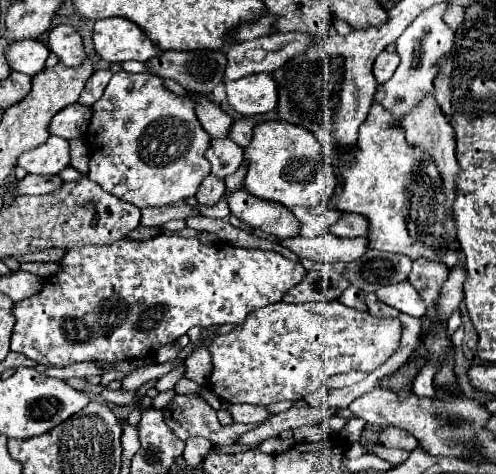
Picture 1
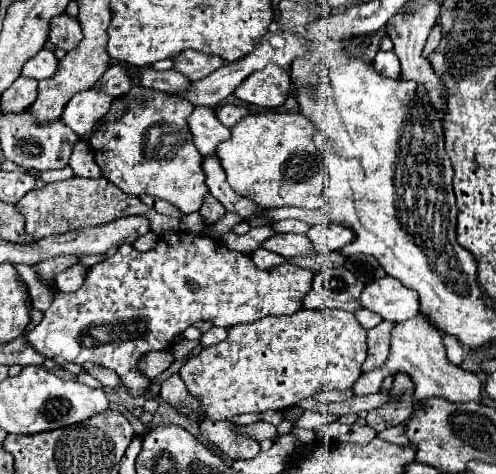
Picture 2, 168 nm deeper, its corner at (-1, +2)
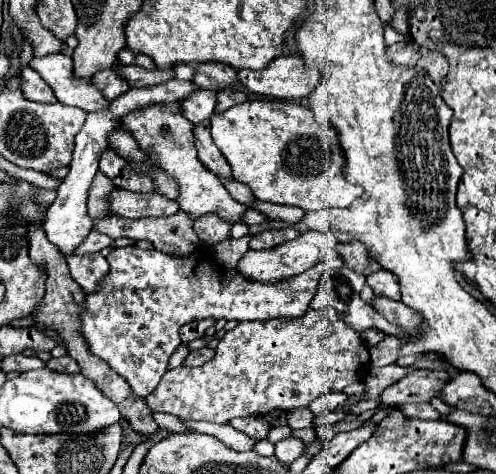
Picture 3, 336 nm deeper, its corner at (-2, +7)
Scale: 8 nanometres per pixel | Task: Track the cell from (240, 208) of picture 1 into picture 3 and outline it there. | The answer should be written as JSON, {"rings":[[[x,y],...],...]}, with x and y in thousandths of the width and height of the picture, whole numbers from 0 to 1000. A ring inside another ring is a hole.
{"rings":[[[403,262],[391,270],[391,287],[395,287],[395,316],[399,316],[399,333],[407,338],[407,346],[440,367],[452,380],[464,380],[464,350],[456,346],[456,333],[448,329],[448,321],[435,312],[427,287],[423,287],[423,262]]]}

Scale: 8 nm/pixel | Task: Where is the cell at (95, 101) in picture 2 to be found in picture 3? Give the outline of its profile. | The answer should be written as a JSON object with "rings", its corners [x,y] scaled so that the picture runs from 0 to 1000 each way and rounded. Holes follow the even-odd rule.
{"rings":[[[226,143],[190,156],[190,160],[185,160],[185,177],[190,177],[190,186],[198,186],[198,194],[206,194],[206,203],[214,203],[218,211],[230,211],[234,203],[250,198],[250,194],[262,186],[262,181],[254,177],[254,169],[242,165]]]}

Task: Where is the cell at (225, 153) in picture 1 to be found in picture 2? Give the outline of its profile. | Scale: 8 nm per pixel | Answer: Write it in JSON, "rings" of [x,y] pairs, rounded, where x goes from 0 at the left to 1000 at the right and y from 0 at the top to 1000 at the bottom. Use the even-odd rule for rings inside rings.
{"rings":[[[389,230],[377,259],[389,285],[389,302],[405,327],[433,323],[438,306],[462,293],[462,272],[438,255],[429,230]]]}

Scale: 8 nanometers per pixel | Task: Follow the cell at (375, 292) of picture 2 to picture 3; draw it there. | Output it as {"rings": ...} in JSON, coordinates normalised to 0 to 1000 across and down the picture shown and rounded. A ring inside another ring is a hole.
{"rings":[[[762,570],[742,582],[738,599],[754,612],[758,624],[778,624],[790,633],[806,633],[806,608],[802,608],[802,586],[790,574]]]}

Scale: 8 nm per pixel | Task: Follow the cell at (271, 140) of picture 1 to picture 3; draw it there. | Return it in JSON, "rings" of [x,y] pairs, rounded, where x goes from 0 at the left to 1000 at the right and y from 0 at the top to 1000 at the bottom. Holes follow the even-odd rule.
{"rings":[[[500,211],[500,215],[492,215],[492,219],[476,219],[472,228],[448,236],[448,241],[435,241],[423,257],[427,257],[427,291],[431,291],[435,308],[444,312],[444,321],[452,325],[452,333],[460,338],[460,346],[464,346],[464,354],[468,354],[472,380],[496,388],[520,422],[548,426],[548,430],[601,435],[601,439],[609,439],[609,443],[645,443],[645,439],[665,439],[665,435],[673,435],[673,439],[698,439],[698,435],[706,435],[718,418],[730,414],[730,397],[698,384],[694,371],[690,371],[694,325],[690,325],[690,312],[685,312],[685,304],[681,304],[681,287],[677,287],[673,270],[669,270],[665,262],[641,262],[641,257],[633,253],[633,241],[629,241],[621,228],[613,228],[613,224],[585,219],[585,215],[560,215],[560,211]]]}

